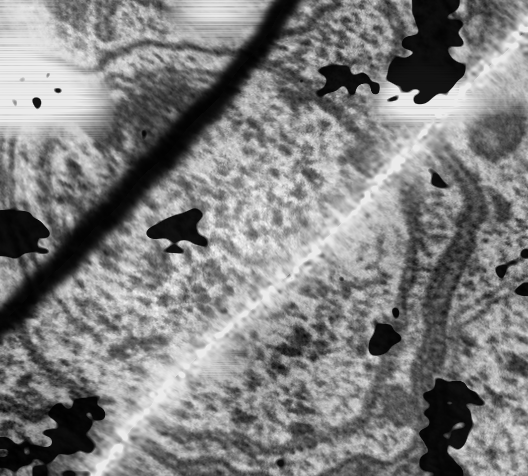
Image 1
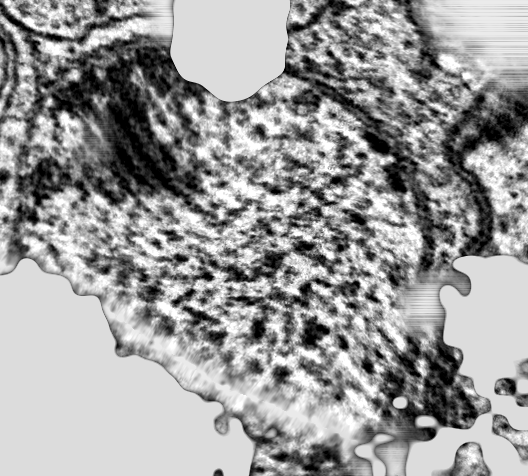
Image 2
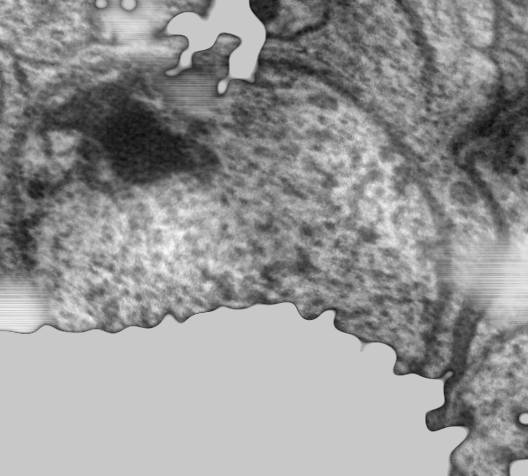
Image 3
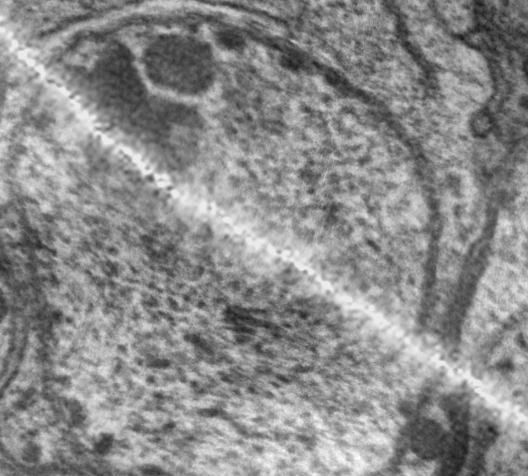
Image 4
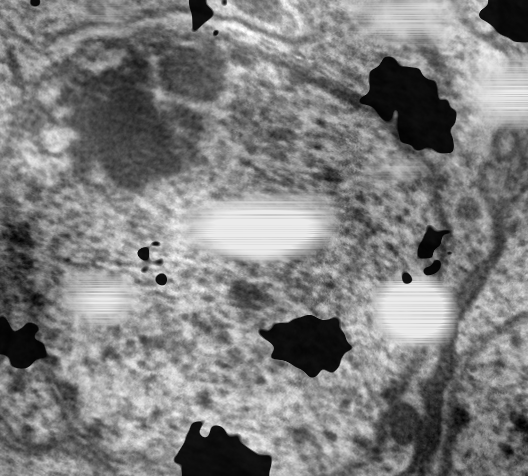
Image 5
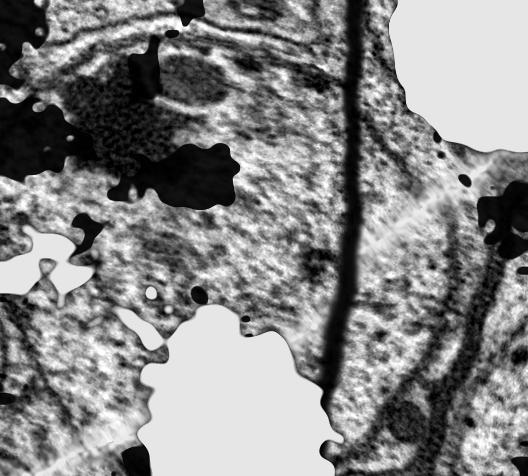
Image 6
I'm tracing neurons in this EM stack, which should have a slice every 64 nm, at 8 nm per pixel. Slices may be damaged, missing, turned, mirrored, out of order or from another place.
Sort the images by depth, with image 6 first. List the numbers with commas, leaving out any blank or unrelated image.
6, 4, 5, 3, 2, 1

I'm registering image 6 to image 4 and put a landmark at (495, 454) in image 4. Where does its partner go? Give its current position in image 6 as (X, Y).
(470, 446)

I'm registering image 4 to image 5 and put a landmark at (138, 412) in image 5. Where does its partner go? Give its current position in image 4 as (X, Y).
(150, 426)

